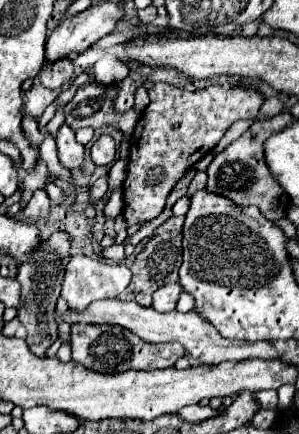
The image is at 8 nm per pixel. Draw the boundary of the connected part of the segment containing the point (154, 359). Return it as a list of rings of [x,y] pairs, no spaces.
[[[74,324],[72,326],[72,360],[76,360],[78,364],[82,364],[86,368],[96,370],[96,372],[170,368],[182,356],[184,356],[184,348],[178,342],[148,344],[132,332],[124,332],[124,328],[90,326],[90,324]]]

